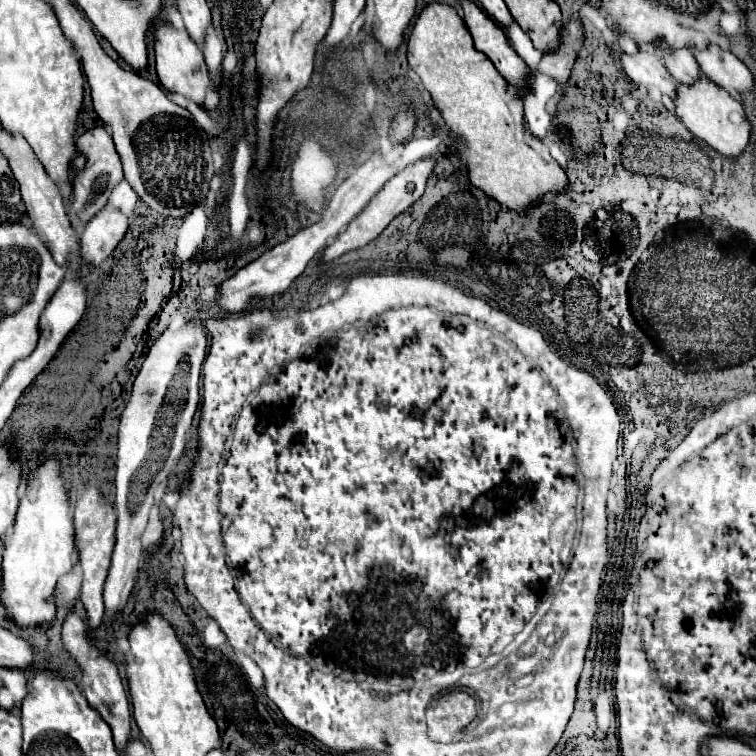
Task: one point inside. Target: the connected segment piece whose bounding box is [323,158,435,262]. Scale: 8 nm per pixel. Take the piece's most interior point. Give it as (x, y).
(401, 191)

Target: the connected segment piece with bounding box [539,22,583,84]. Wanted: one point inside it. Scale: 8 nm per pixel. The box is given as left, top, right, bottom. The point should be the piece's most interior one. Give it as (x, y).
(558, 63)

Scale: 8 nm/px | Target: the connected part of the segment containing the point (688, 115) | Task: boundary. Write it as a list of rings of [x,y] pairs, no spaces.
[[[703,72],[699,76],[699,80],[695,80],[691,86],[685,86],[685,84],[677,82],[673,104],[675,104],[675,114],[683,120],[683,124],[697,138],[705,140],[711,148],[715,148],[723,156],[737,158],[743,152],[745,144],[749,142],[751,126],[745,118],[743,104],[737,102],[727,90],[723,90],[721,86],[711,82]]]

